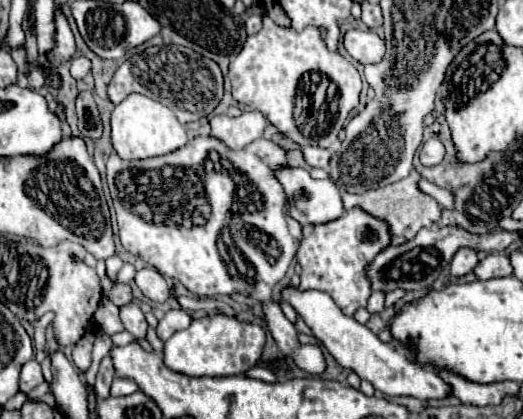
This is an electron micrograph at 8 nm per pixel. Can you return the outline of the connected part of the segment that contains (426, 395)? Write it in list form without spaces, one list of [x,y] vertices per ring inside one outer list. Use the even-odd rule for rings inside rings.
[[[292,285],[282,289],[282,299],[288,301],[296,313],[306,321],[306,325],[314,331],[314,335],[326,345],[326,349],[334,355],[334,359],[360,375],[360,379],[370,381],[384,395],[410,395],[422,401],[428,399],[444,399],[452,393],[450,385],[432,369],[422,369],[414,365],[402,349],[394,343],[384,343],[378,335],[374,335],[366,325],[358,323],[354,317],[344,315],[330,295],[322,291],[300,291]]]

